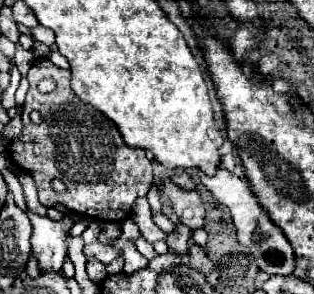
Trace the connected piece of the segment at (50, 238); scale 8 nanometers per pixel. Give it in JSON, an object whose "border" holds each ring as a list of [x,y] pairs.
{"border":[[[34,214],[32,222],[32,252],[40,262],[40,272],[60,270],[66,260],[66,236],[72,228],[72,218],[62,216],[62,220],[50,220]]]}

